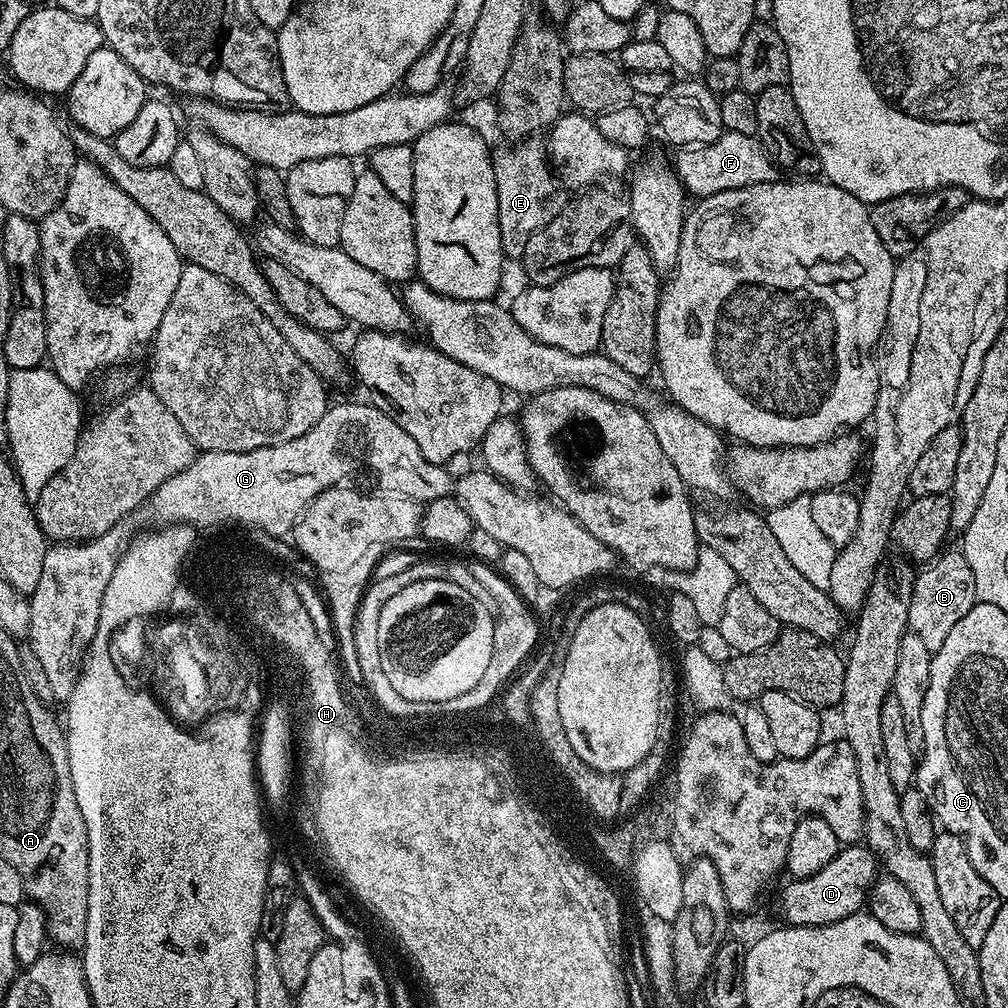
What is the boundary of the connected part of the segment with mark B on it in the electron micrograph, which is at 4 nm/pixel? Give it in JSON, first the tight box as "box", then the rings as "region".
{"box":[909,551,977,653],"region":[[[941,551],[935,560],[916,573],[914,594],[910,598],[909,629],[922,638],[926,650],[934,653],[940,649],[942,642],[946,642],[955,624],[977,603],[974,574],[970,574],[970,562],[966,562],[963,551]]]}

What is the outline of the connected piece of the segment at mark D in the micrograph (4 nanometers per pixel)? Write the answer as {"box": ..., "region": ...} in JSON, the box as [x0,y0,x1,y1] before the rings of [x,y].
{"box":[780,846,876,928],"region":[[[844,846],[822,870],[809,876],[789,879],[780,892],[780,916],[785,925],[793,928],[826,926],[847,916],[855,916],[865,907],[868,891],[876,881],[876,853],[867,846]]]}

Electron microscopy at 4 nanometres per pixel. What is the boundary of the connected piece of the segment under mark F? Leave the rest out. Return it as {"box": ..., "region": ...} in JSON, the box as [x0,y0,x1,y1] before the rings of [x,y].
{"box":[674,130,782,198],"region":[[[724,130],[718,139],[709,144],[681,147],[677,151],[680,153],[676,156],[674,172],[683,184],[685,193],[692,198],[713,196],[722,190],[781,179],[782,172],[772,165],[772,160],[768,157],[769,149],[764,149],[763,146],[765,147],[756,136]]]}

